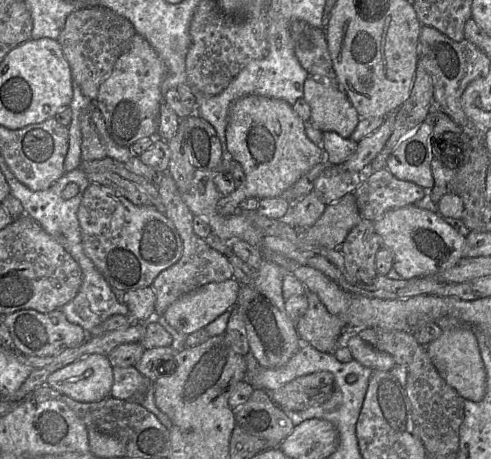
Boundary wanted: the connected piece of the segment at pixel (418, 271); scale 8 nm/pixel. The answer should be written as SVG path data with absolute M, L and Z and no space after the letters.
M409 205L387 212L374 222L381 246L388 249L394 258L393 268L401 279L433 277L454 266L463 256L466 237L448 224L442 215Z

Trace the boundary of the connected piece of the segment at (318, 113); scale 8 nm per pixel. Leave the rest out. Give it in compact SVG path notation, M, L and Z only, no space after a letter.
M309 76L304 82L303 99L310 106L312 125L350 139L361 118L338 85Z

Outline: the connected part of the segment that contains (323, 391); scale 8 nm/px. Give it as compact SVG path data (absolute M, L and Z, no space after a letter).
M314 372L266 392L283 411L302 411L330 399L334 392L334 377L330 372Z

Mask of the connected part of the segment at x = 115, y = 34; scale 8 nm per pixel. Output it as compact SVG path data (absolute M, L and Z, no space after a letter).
M106 7L80 9L67 17L57 41L69 65L73 81L78 85L84 97L91 102L95 101L101 84L111 75L119 57L128 50L134 35L136 31L133 25L126 18Z

